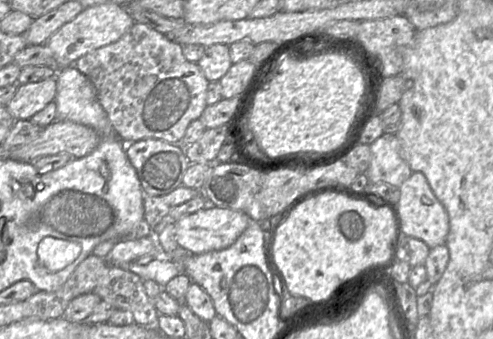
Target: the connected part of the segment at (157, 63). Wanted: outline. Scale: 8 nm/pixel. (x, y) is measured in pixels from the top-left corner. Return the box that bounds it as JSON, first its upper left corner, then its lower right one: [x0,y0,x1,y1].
[74,23,209,144]

